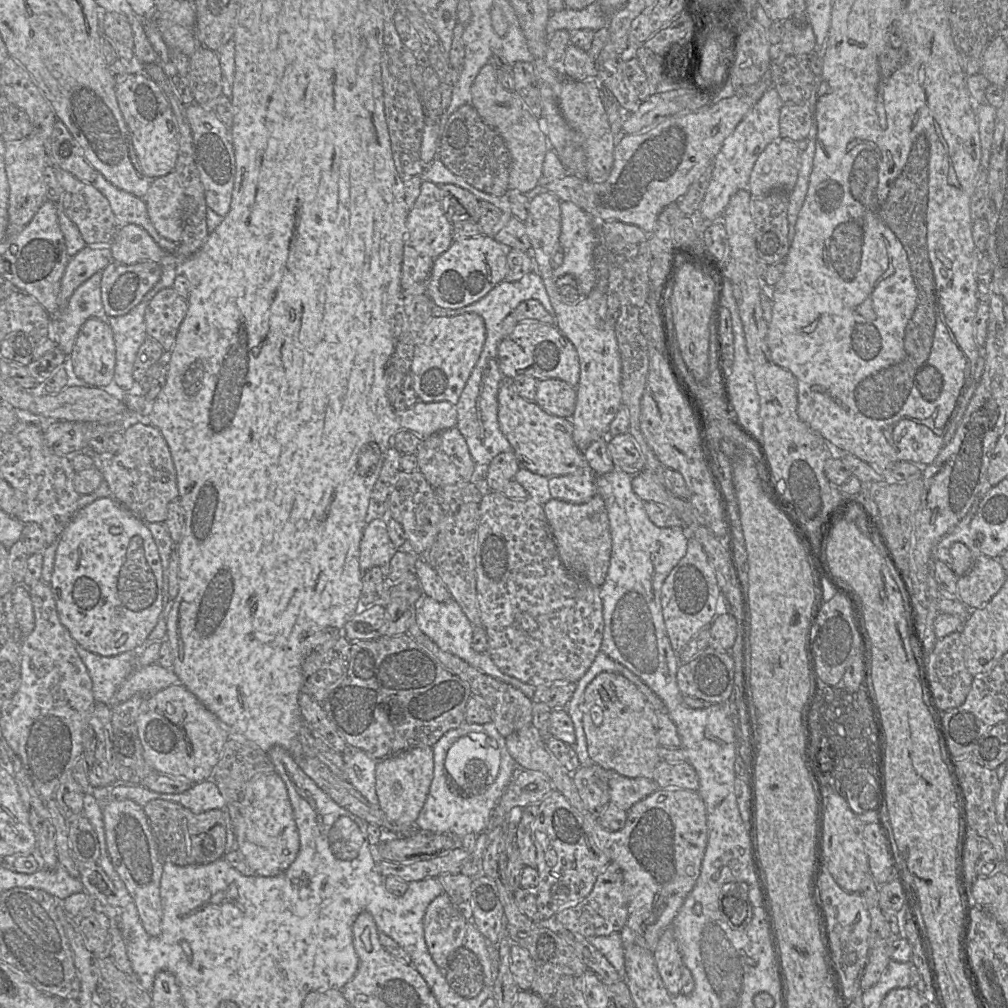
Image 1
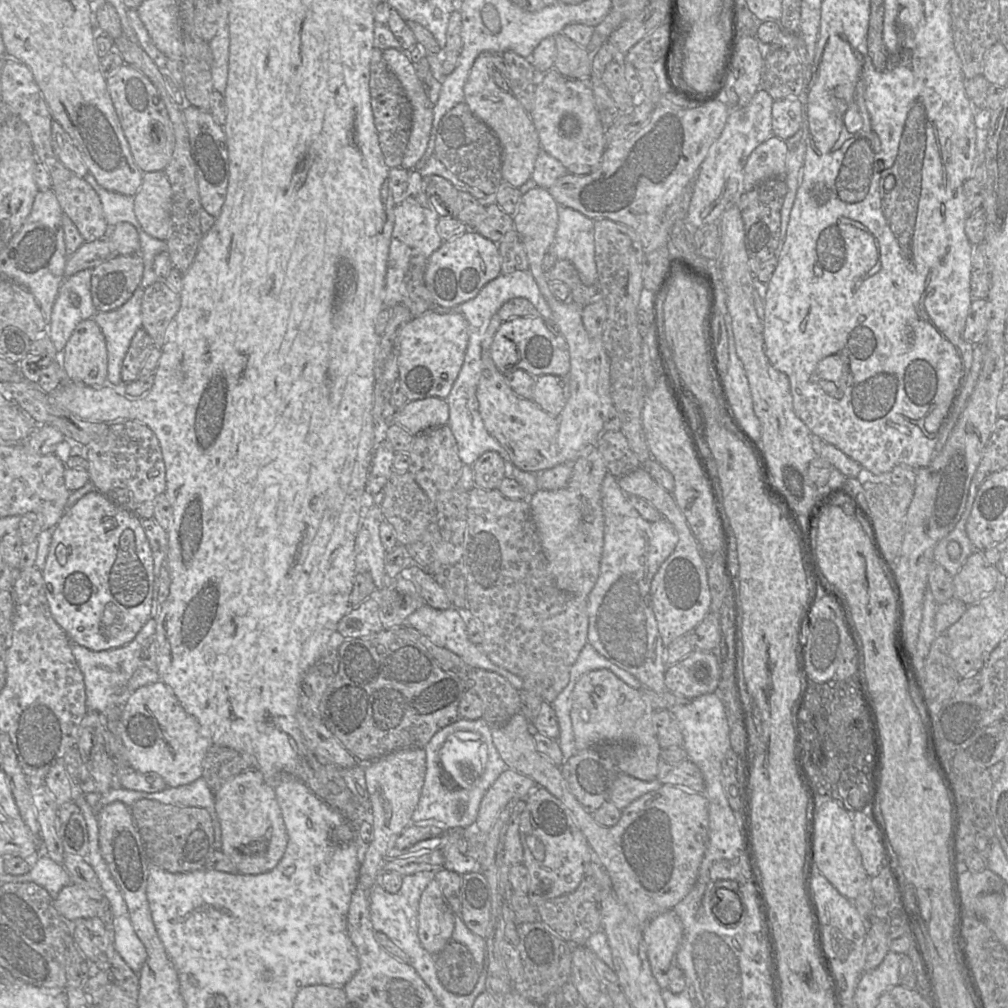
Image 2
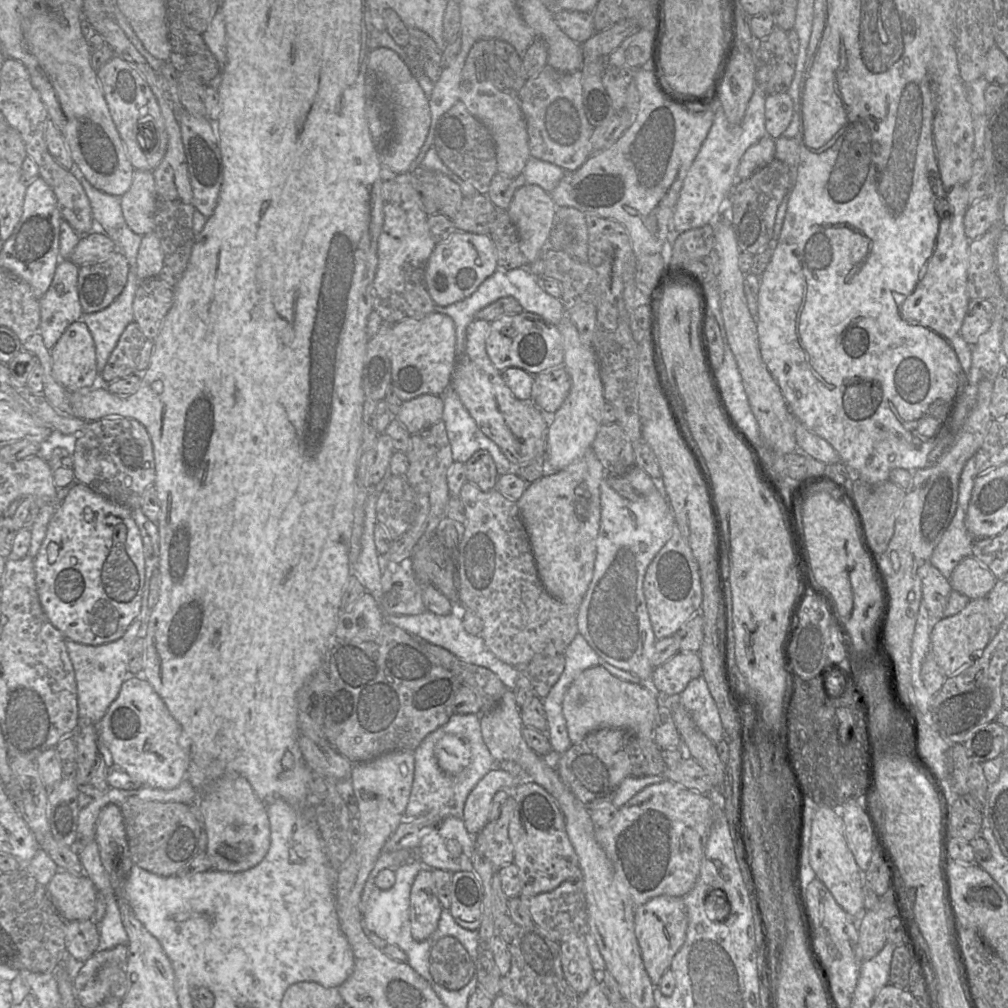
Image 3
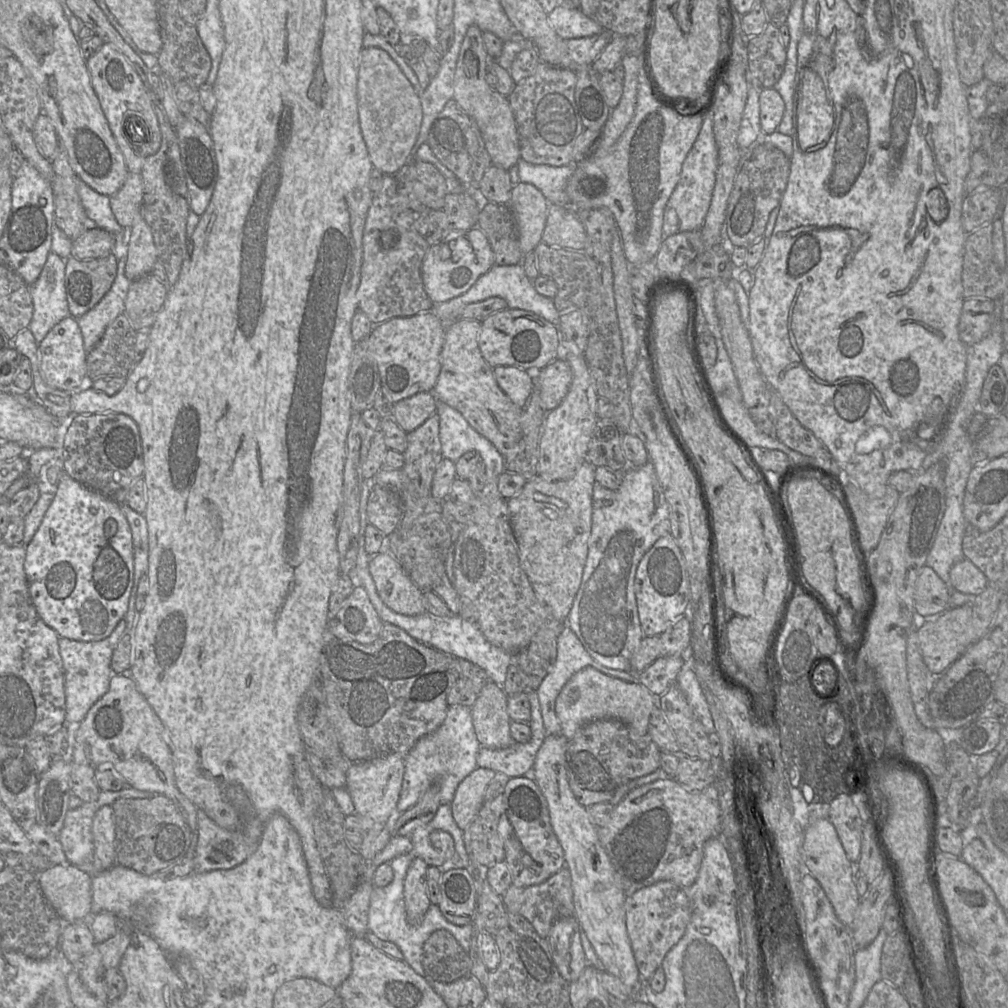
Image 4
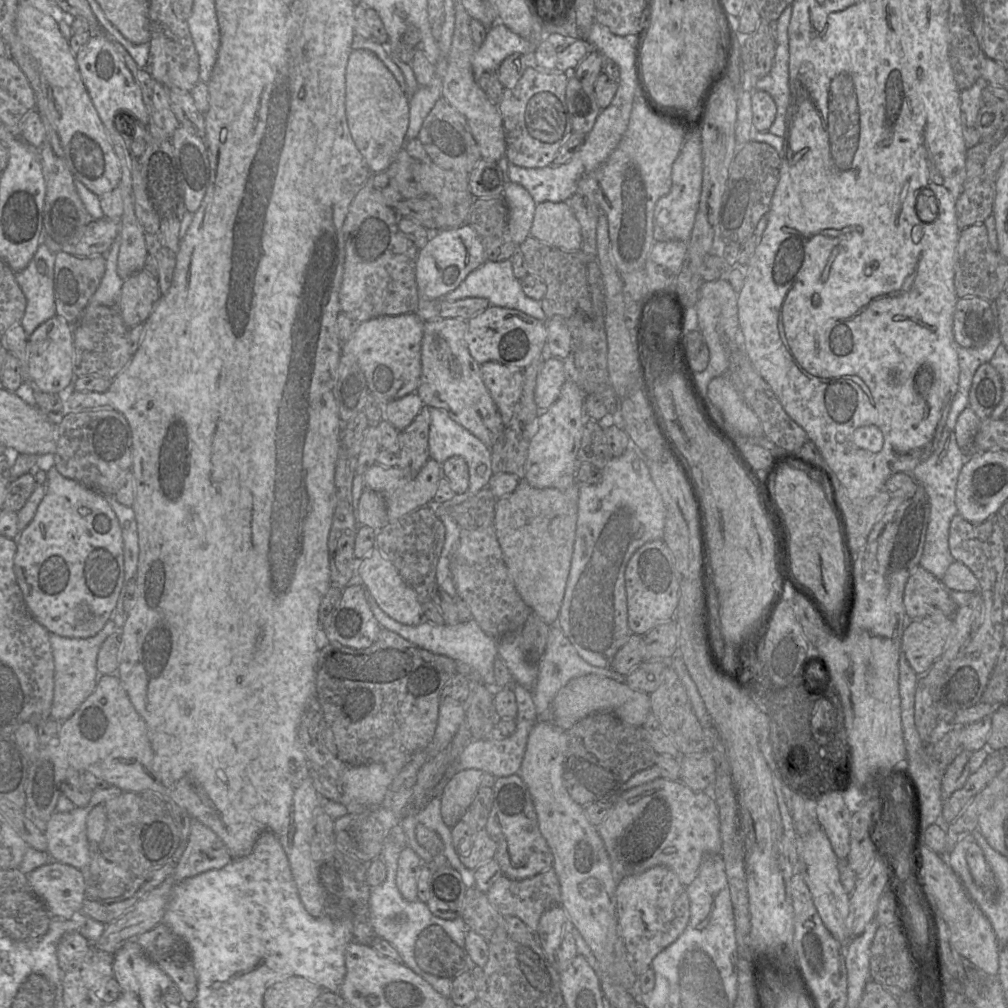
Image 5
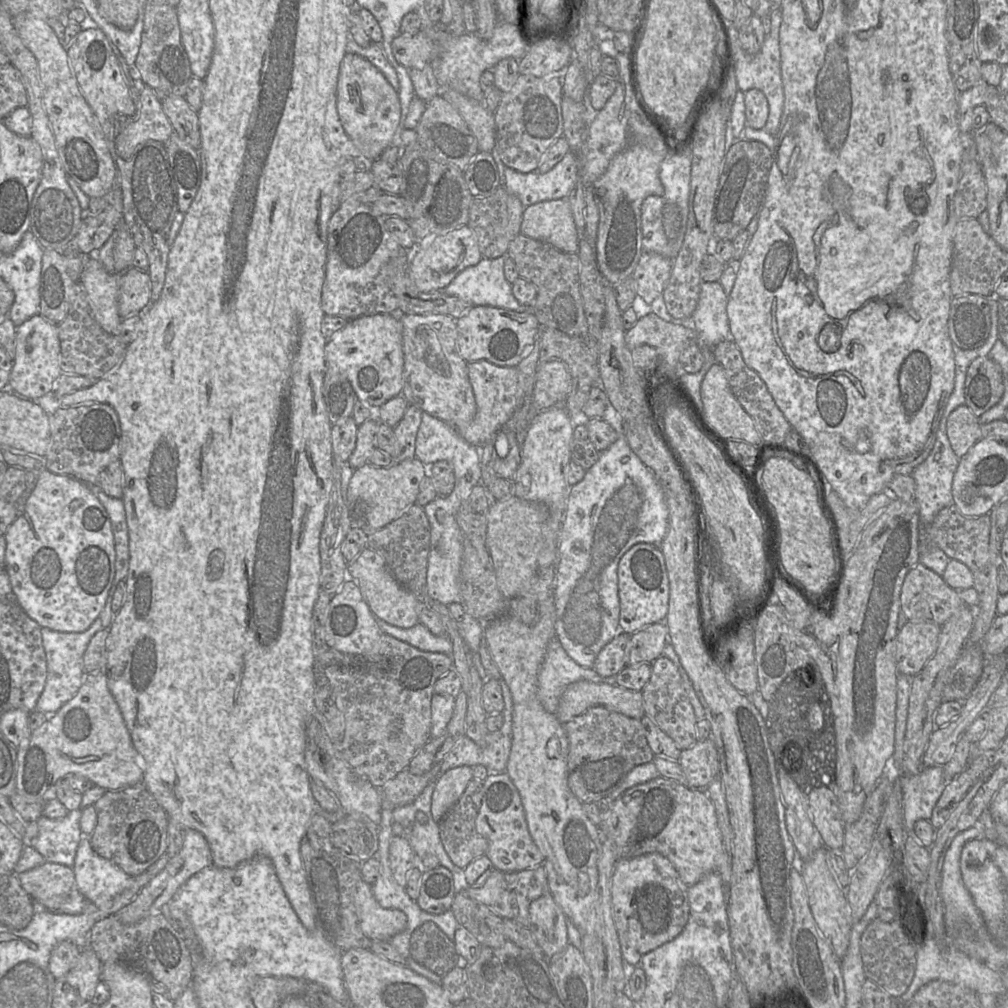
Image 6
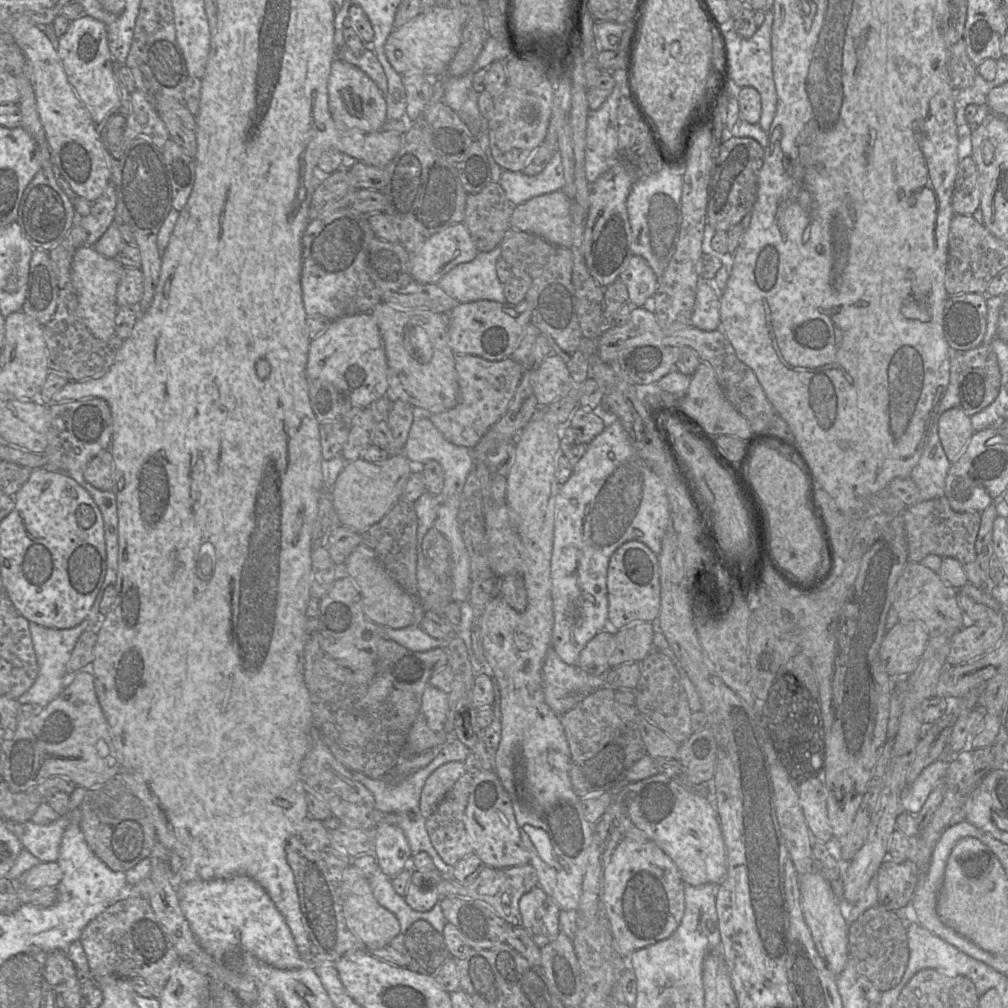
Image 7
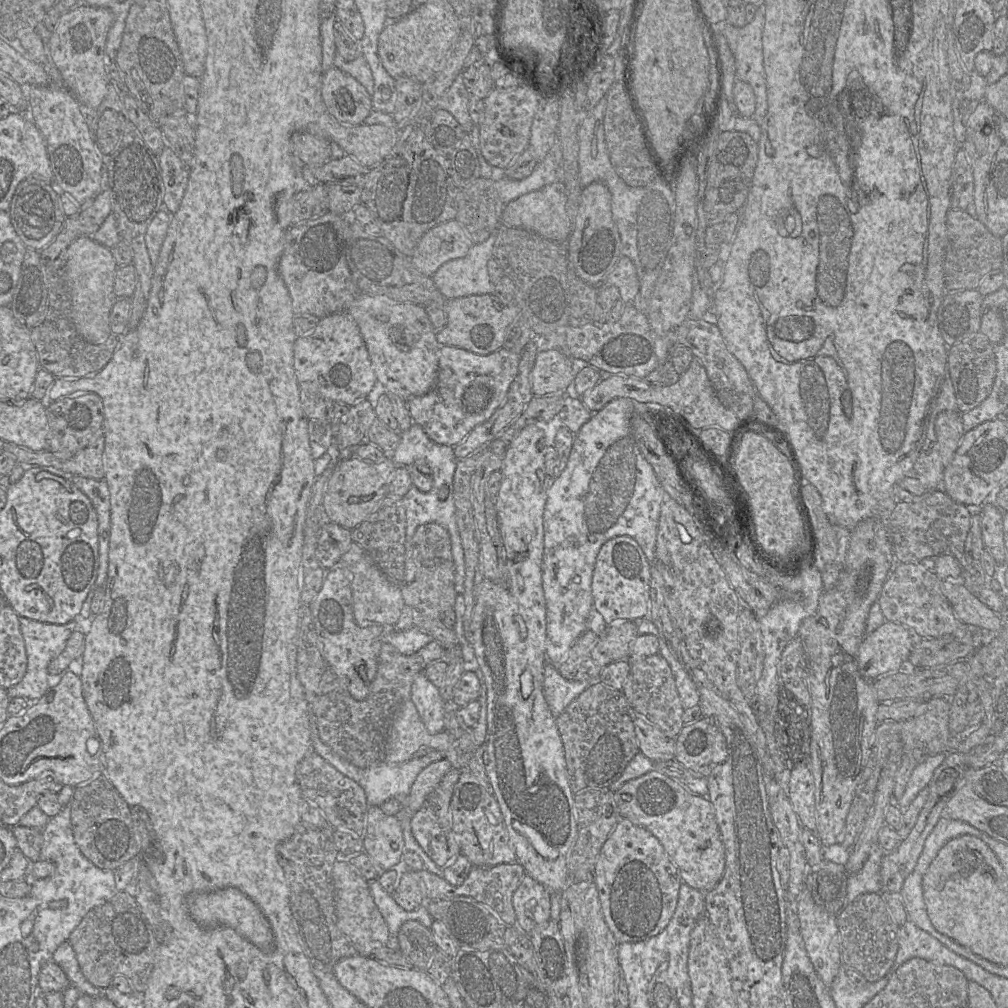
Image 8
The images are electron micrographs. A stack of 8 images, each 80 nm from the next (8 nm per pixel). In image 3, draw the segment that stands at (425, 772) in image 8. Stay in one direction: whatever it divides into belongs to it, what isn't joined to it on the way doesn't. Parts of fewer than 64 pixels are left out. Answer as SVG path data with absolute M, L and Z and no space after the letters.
M502 769L488 772L472 789L464 805L462 821L467 831L476 835L489 822L495 794L507 787L515 787L527 777L513 776Z

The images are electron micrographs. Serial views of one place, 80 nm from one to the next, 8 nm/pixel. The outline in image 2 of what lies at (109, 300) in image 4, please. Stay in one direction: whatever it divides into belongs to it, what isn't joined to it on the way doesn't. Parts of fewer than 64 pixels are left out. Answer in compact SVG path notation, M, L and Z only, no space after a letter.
M140 286L118 309L98 312L93 317L105 337L108 355L107 379L113 384L124 384L121 379L122 362L132 338L142 328L141 303L145 288Z

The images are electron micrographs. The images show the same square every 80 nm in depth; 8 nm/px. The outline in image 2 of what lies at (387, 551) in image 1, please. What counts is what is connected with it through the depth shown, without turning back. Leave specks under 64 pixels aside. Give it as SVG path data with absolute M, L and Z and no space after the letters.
M383 493L372 497L373 503L368 506L360 519L355 540L355 569L357 573L369 573L376 591L381 591L385 575L387 553L380 539L380 524L385 522L378 504Z

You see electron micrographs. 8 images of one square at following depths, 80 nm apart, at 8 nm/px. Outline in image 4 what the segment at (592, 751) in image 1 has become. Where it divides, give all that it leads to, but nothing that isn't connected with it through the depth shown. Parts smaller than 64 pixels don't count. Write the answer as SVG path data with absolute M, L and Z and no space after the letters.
M592 667L574 674L563 687L555 702L562 736L570 740L586 723L599 719L620 720L638 734L648 734L649 719L657 706L657 698L640 682L625 682Z

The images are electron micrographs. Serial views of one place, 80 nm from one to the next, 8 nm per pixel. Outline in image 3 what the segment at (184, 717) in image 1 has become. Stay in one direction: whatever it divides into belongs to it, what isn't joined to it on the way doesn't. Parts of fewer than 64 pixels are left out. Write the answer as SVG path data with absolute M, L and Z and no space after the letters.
M135 676L126 679L117 698L111 703L101 720L94 724L98 730L98 744L109 750L114 763L109 769L121 768L143 787L170 790L187 780L190 763L189 739L180 724L169 712L162 698L148 681Z

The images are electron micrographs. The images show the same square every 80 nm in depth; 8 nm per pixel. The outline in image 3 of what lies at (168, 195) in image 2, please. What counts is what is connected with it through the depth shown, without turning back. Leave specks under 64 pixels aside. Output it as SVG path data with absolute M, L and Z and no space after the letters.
M135 170L129 190L120 198L127 226L140 236L154 232L157 200L152 171Z

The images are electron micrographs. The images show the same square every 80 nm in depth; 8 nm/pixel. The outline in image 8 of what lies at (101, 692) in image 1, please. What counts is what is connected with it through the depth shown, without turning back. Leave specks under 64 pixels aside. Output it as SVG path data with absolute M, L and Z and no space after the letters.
M20 617L20 624L27 654L27 670L23 679L18 684L6 689L6 691L10 698L22 697L31 700L39 700L51 688L49 684L50 673L48 666L52 660L62 653L68 638L76 631L76 624L73 621L61 625L48 624L25 617Z

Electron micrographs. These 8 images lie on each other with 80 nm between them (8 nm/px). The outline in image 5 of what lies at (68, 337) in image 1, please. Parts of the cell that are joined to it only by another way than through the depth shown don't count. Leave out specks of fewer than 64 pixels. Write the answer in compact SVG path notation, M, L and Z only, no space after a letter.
M43 243L28 267L16 273L16 280L27 300L20 325L28 335L56 316L54 266L55 253Z

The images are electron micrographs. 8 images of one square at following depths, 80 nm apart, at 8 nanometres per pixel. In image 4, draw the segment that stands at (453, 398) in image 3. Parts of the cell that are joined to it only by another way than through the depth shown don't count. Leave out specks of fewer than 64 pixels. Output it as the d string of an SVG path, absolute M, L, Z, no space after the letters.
M437 401L439 439L444 459L456 462L465 453L475 451L486 466L487 483L505 472L504 457L485 437L474 430L463 415L451 406Z

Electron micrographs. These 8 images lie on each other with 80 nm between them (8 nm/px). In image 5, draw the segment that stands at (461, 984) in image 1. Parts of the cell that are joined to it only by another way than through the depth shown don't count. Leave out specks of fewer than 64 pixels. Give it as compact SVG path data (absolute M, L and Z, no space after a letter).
M438 925L428 926L416 939L414 956L418 966L437 977L453 979L468 972L465 954Z

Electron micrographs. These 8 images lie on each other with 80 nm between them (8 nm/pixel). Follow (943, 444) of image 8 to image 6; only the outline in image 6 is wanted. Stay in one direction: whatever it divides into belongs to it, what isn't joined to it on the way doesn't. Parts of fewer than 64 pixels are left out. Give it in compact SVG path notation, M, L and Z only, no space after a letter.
M966 405L957 407L949 414L946 423L947 437L959 458L980 439L980 426L978 417Z

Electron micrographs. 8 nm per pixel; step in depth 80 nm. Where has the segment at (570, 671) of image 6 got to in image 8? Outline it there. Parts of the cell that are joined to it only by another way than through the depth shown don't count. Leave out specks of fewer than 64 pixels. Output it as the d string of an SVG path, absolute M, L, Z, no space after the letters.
M547 662L543 676L543 693L554 718L557 719L566 707L592 683L593 681L589 680L566 680L555 665Z

